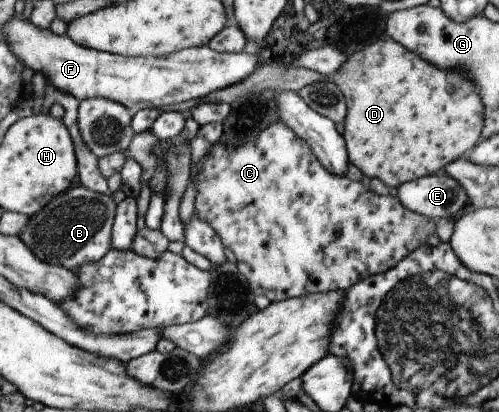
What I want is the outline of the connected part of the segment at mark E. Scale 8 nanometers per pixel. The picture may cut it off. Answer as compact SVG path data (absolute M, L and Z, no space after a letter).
M445 172L400 184L396 197L407 210L432 220L458 216L469 202L463 187Z

